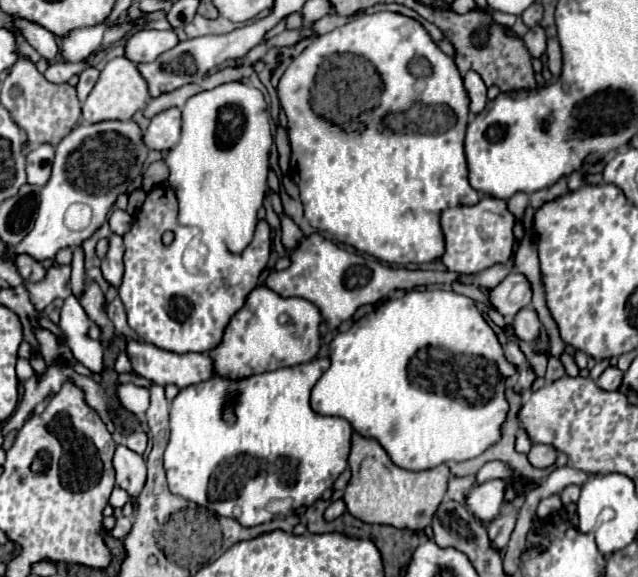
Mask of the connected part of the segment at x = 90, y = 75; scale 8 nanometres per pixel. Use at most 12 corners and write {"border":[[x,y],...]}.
{"border":[[93,66],[79,74],[77,96],[83,100],[93,90],[99,70]]}

